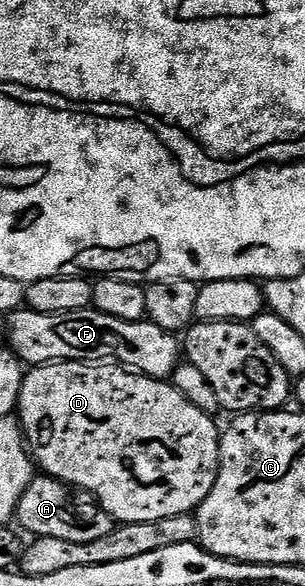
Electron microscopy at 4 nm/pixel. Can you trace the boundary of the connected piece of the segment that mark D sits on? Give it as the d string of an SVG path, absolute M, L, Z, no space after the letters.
M56 361L52 365L37 365L29 368L24 375L18 420L24 431L24 439L31 453L33 462L45 477L53 477L66 482L69 487L85 493L91 493L112 517L113 522L129 525L130 523L154 523L154 519L170 519L170 515L192 513L210 495L210 487L214 487L214 479L220 466L221 430L209 414L203 413L194 403L190 403L171 383L164 379L145 377L127 367L116 363L89 363L87 361Z

